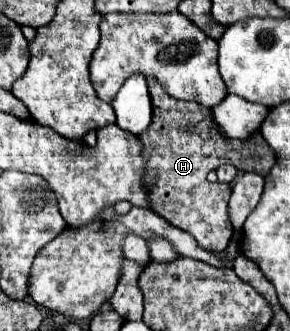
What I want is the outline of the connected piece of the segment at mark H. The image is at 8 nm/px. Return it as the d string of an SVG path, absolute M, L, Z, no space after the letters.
M148 80L148 88L154 116L148 130L140 134L140 140L148 162L144 184L150 196L150 208L162 214L170 224L190 232L202 248L220 254L232 238L232 224L228 218L230 186L208 182L208 172L218 170L220 164L232 164L242 172L266 176L274 164L274 152L260 132L246 140L228 140L218 132L210 108L174 100L156 80Z

